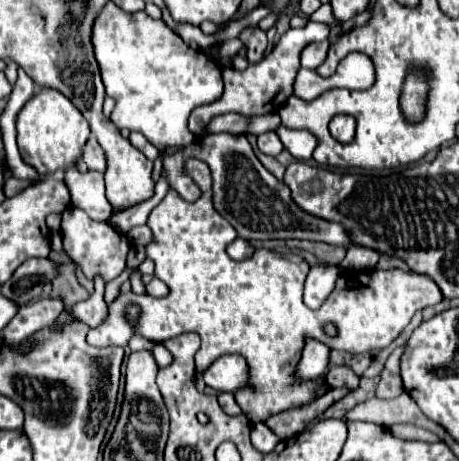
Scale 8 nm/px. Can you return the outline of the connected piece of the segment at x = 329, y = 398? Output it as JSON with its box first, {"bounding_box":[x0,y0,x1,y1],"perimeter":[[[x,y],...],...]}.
{"bounding_box":[266,388,350,440],"perimeter":[[[330,388],[324,396],[320,396],[316,402],[310,402],[306,406],[294,408],[294,410],[286,410],[280,414],[274,414],[266,420],[266,426],[282,440],[292,438],[294,434],[300,434],[302,430],[306,430],[306,426],[318,418],[328,406],[332,406],[336,400],[344,398],[350,390],[346,388]]]}

